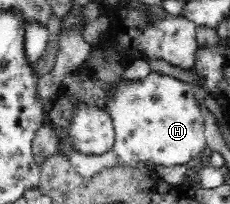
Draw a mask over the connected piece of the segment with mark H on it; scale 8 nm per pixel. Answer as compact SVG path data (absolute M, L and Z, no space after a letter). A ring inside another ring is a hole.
M87 58L82 59L75 66L68 66L62 76L58 89L44 101L44 124L50 126L60 138L64 147L64 155L69 160L71 168L82 178L90 180L92 177L113 168L133 168L135 171L144 163L153 163L156 167L173 167L173 165L196 165L203 149L208 146L204 129L204 116L194 95L194 87L185 81L175 79L171 75L163 75L159 71L150 71L143 77L121 76L115 83L107 83L97 77L95 69L87 64ZM81 106L95 106L107 115L114 126L115 141L109 152L99 155L83 153L76 147L73 138L73 121Z

